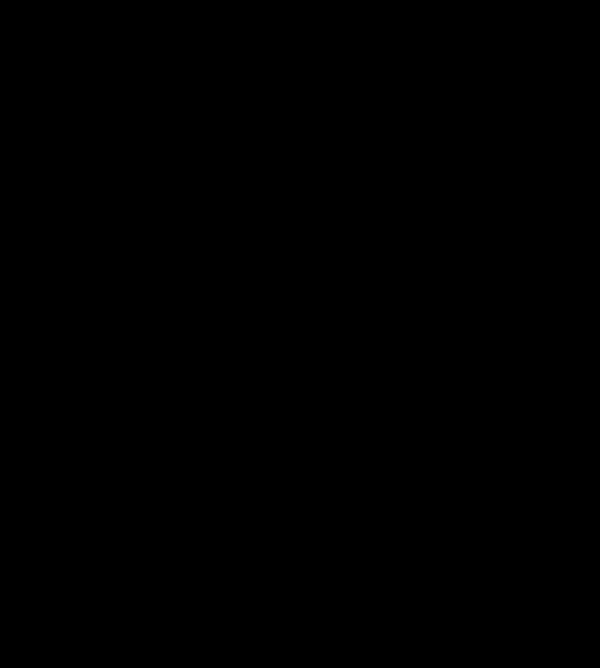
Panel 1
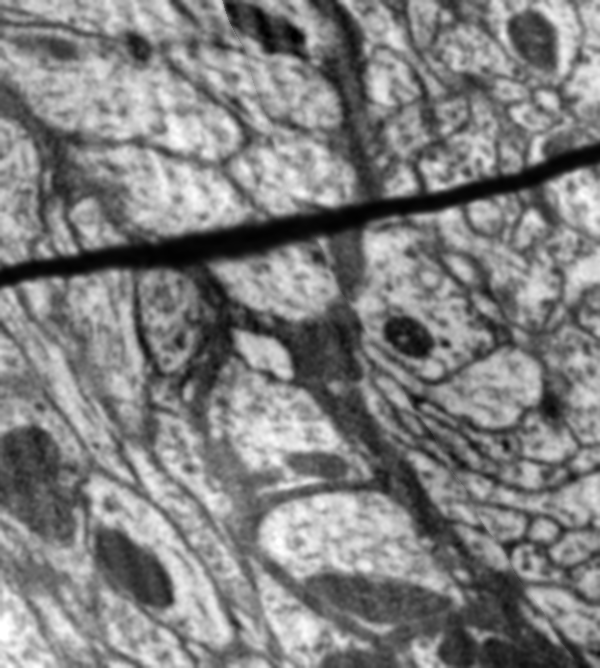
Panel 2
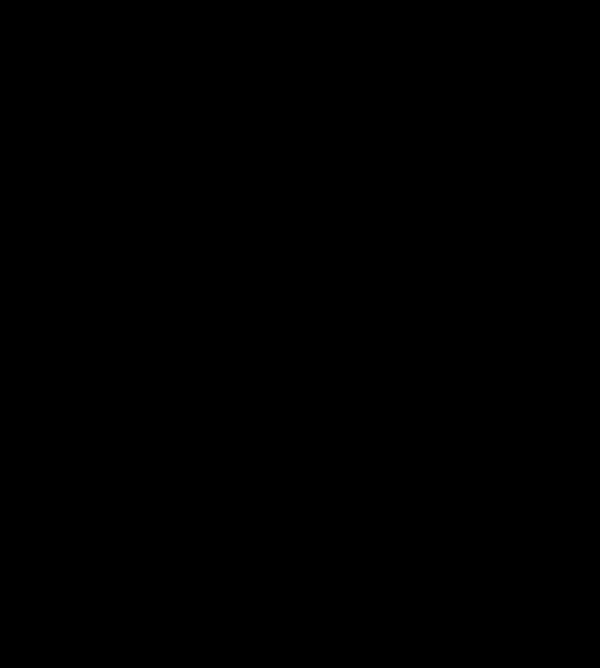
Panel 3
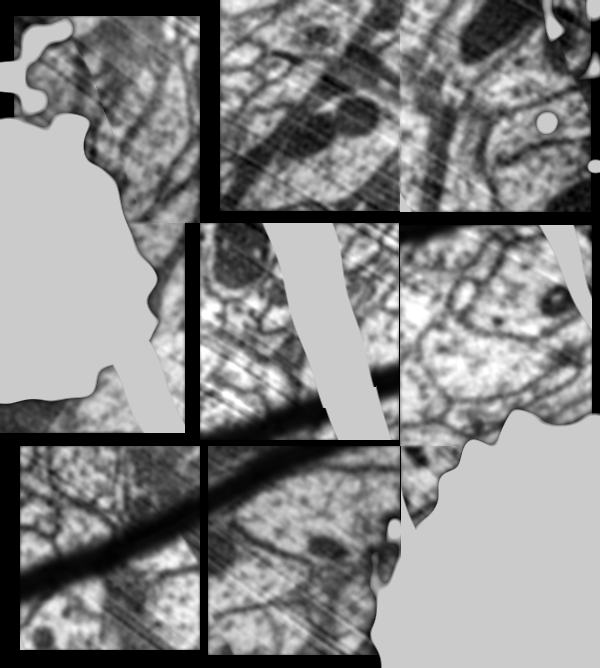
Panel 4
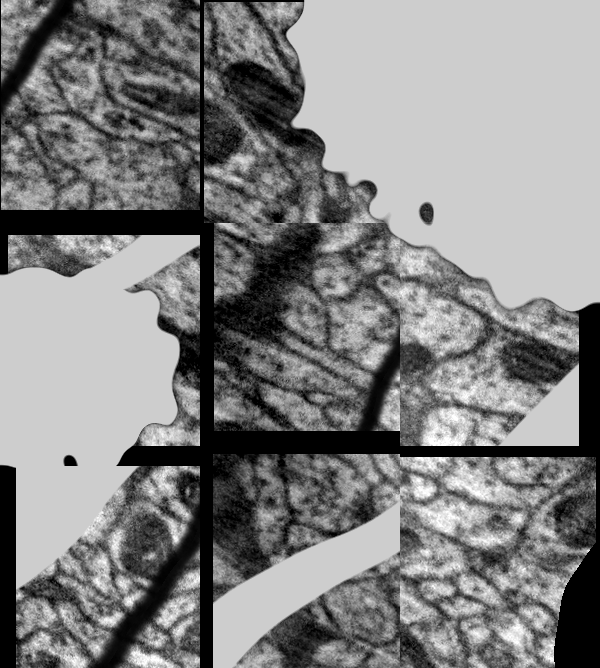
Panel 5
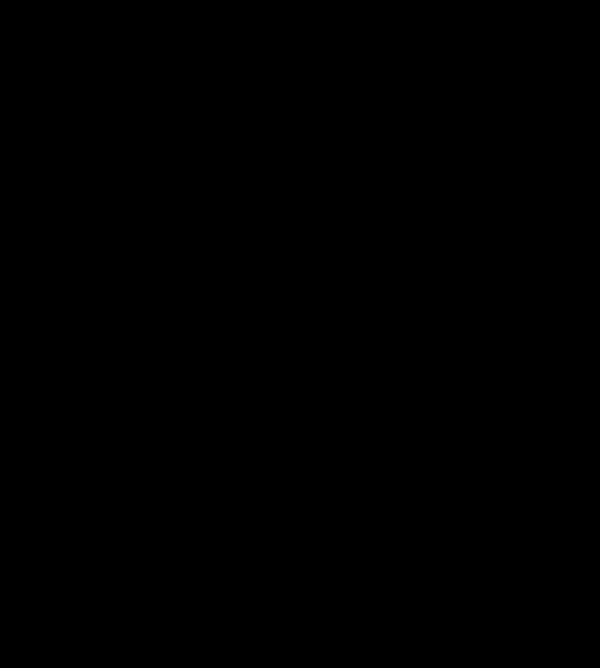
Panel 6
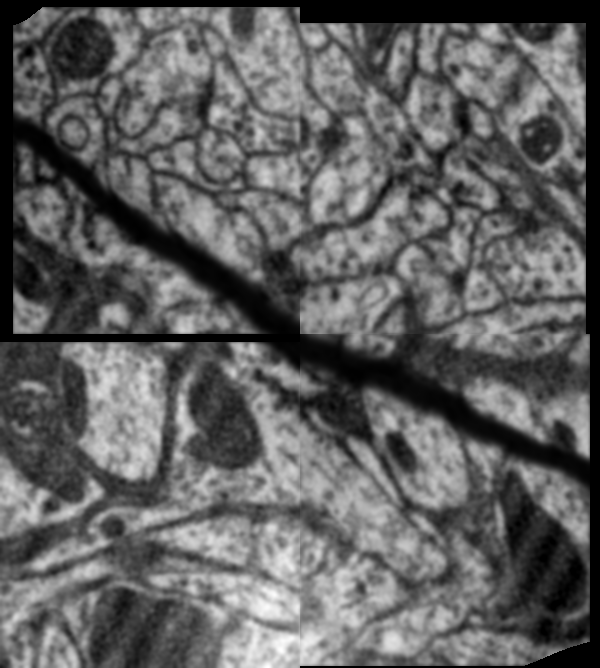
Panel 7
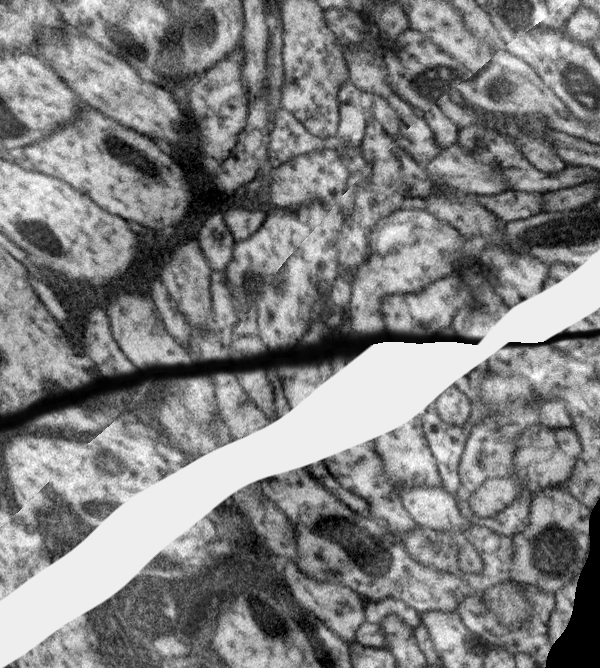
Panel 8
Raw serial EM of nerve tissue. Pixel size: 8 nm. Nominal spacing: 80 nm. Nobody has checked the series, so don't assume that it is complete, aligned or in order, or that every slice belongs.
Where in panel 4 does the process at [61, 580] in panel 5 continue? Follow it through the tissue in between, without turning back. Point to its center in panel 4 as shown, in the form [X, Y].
[276, 316]

